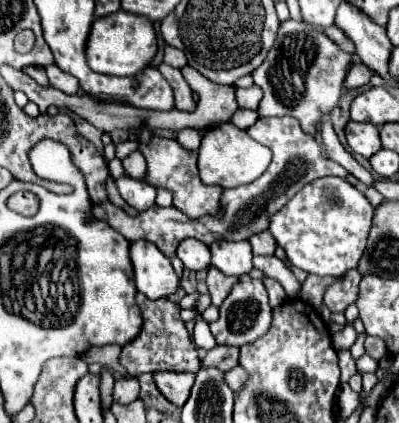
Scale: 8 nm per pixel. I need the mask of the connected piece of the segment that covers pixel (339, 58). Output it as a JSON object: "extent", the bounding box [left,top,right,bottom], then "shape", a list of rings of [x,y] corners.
{"extent":[252,20,352,134],"shape":[[[286,20],[278,28],[278,40],[270,48],[266,60],[258,70],[252,72],[254,84],[262,88],[264,98],[260,102],[260,116],[294,116],[306,134],[316,134],[322,116],[330,114],[340,96],[342,82],[348,72],[352,56],[342,52],[328,36],[320,30],[310,28],[304,22]]]}

